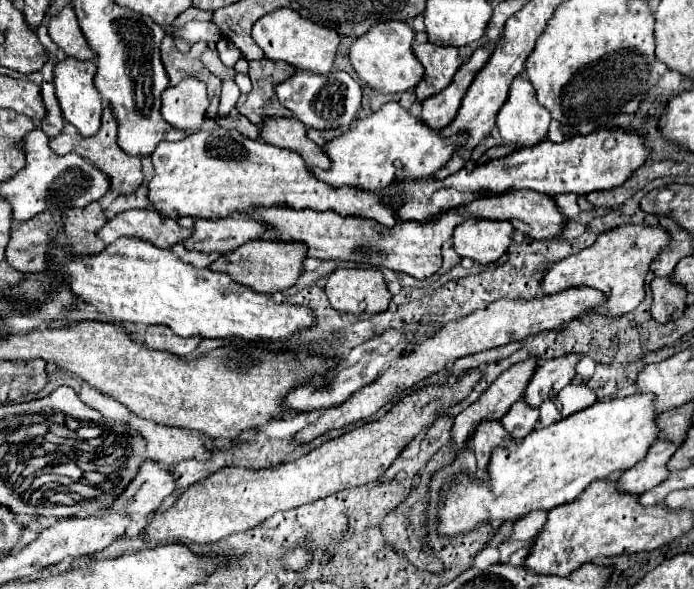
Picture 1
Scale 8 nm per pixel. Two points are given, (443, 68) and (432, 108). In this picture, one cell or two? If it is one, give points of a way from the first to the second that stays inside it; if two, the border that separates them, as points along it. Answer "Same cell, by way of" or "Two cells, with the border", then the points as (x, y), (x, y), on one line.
Two cells, with the border (422, 103), (425, 99), (437, 95), (437, 93), (446, 89), (453, 80), (455, 73), (457, 73), (457, 69), (464, 62)

